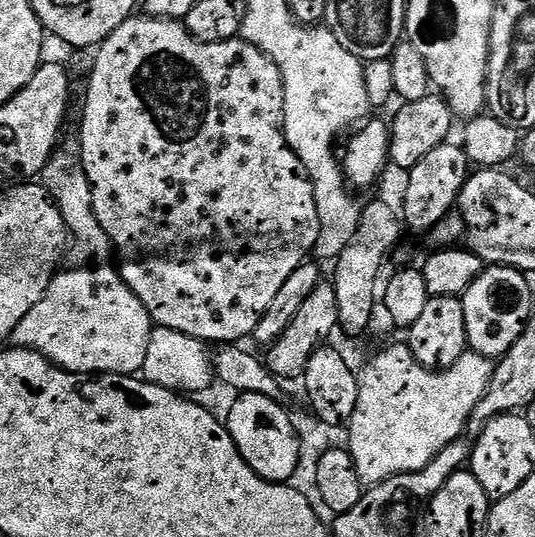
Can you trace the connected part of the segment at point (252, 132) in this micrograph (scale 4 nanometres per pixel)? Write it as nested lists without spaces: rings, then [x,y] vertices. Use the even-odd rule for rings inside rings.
[[[133,16],[100,43],[90,73],[84,115],[80,118],[78,161],[90,180],[94,216],[98,216],[98,224],[116,247],[125,284],[142,300],[156,326],[186,332],[186,336],[194,336],[205,344],[236,344],[247,334],[248,337],[255,335],[258,320],[262,320],[266,308],[274,304],[274,296],[278,296],[282,284],[309,261],[322,225],[322,207],[316,203],[308,169],[298,160],[284,135],[284,81],[278,64],[274,64],[269,54],[263,54],[257,46],[243,40],[203,42],[185,28],[183,21],[175,18]]]

